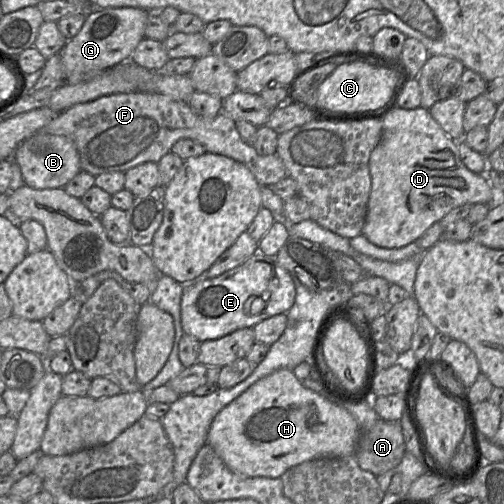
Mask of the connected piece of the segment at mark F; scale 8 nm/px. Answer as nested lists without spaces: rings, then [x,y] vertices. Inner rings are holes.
[[[157,92],[117,93],[76,104],[59,113],[39,132],[70,139],[79,153],[81,171],[94,177],[110,172],[125,173],[145,162],[158,163],[180,139],[194,140],[202,144],[206,152],[224,155],[245,165],[261,186],[271,186],[287,177],[279,155],[259,155],[240,137],[235,121],[227,114],[221,112],[213,119],[205,119],[196,115],[187,102]]]

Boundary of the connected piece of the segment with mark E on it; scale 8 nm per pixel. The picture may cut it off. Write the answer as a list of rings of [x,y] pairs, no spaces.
[[[259,251],[241,265],[215,277],[201,278],[184,286],[181,299],[181,324],[184,334],[195,337],[200,342],[215,340],[238,329],[254,327],[259,322],[277,314],[287,313],[293,306],[296,289],[291,274],[281,268],[273,256]]]

